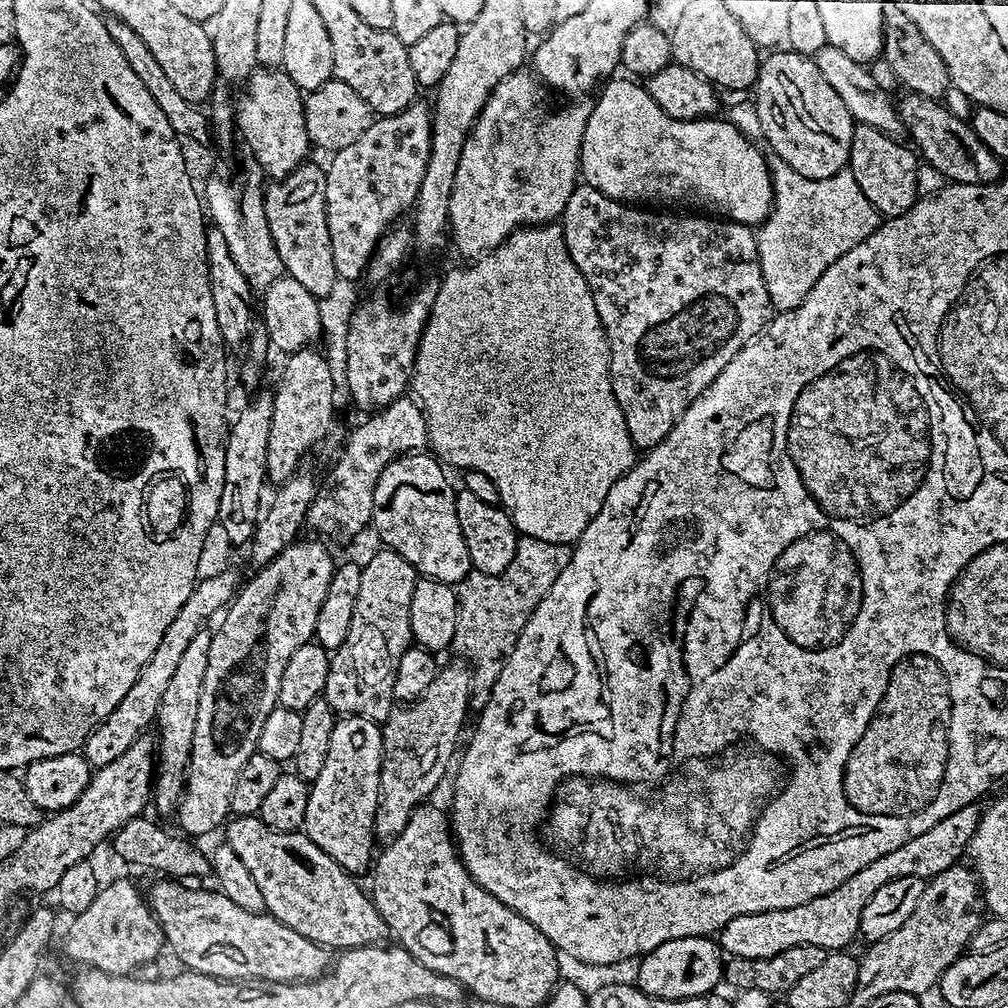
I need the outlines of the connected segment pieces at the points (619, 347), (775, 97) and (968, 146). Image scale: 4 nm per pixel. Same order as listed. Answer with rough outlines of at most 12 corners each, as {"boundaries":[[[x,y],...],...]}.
{"boundaries":[[[575,188],[637,449],[774,309],[749,225]],[[815,59],[760,65],[756,116],[802,178],[848,167],[854,121]],[[913,92],[898,100],[919,159],[954,184],[997,183],[1000,159],[967,119]]]}

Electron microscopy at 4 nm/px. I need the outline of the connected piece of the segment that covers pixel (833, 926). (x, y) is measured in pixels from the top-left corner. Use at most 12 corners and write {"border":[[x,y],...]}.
{"border":[[962,806],[802,906],[730,918],[732,958],[847,949],[888,880],[953,867],[980,821]]}

